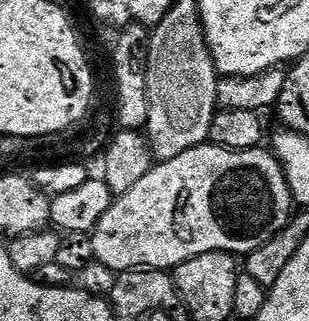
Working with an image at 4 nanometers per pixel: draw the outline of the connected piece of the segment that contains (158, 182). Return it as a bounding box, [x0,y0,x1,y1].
[91,142,292,274]

